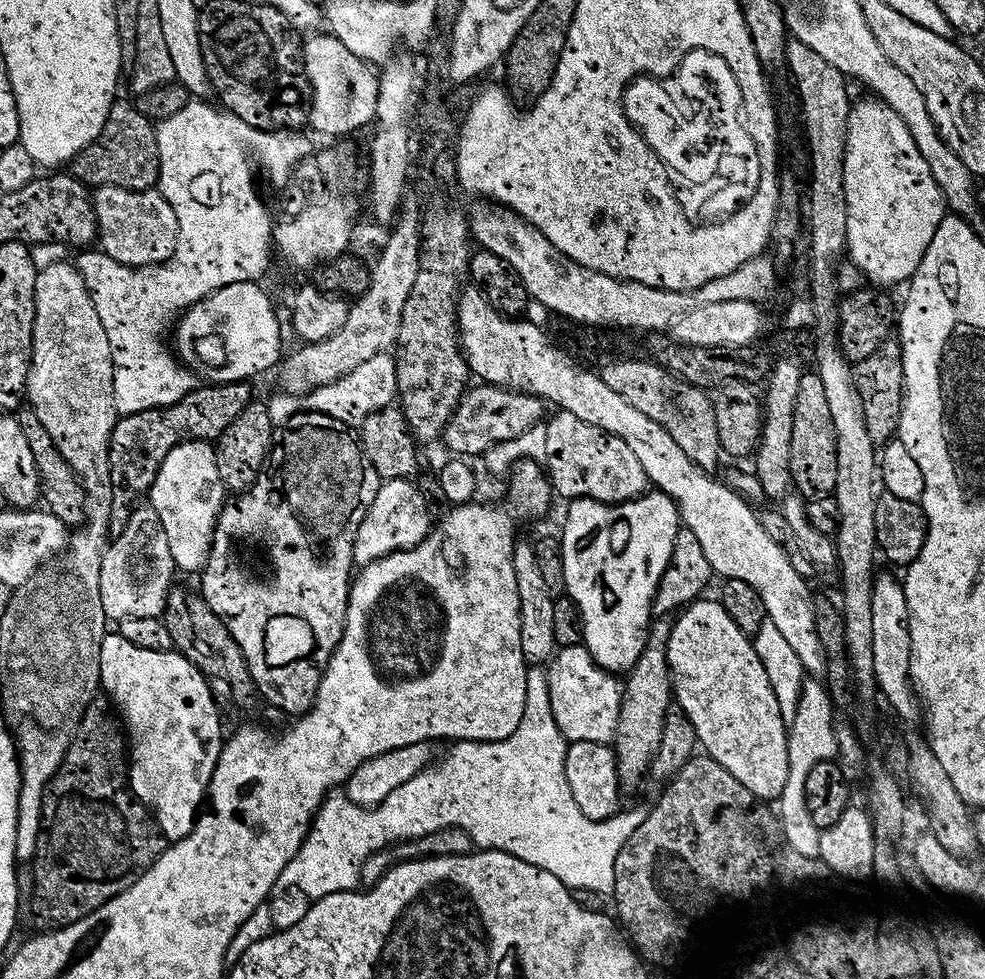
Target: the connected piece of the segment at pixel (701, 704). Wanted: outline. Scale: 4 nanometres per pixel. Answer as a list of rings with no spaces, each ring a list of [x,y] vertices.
[[[704,599],[693,600],[672,620],[672,633],[668,639],[668,668],[672,671],[672,694],[675,703],[692,724],[699,747],[707,755],[712,756],[738,778],[757,799],[763,802],[775,801],[788,777],[785,713],[780,711],[778,698],[770,686],[770,678],[766,678],[766,666],[762,666],[749,633],[743,632],[734,622],[734,618],[726,614],[719,599]]]

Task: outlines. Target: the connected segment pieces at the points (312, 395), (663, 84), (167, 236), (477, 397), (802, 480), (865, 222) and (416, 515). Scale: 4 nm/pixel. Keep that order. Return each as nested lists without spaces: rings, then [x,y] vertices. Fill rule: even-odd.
[[[380,353],[374,358],[367,359],[361,365],[356,366],[348,375],[323,384],[317,388],[295,396],[283,390],[277,391],[271,399],[266,402],[267,413],[274,428],[281,428],[289,417],[296,412],[315,411],[326,413],[338,421],[342,421],[345,426],[358,424],[370,413],[378,408],[389,407],[397,397],[396,395],[396,361],[389,353]]]
[[[697,48],[680,58],[680,65],[672,75],[663,78],[641,76],[624,89],[624,113],[628,115],[628,121],[642,133],[644,140],[656,152],[656,156],[672,169],[675,175],[680,174],[682,180],[688,184],[694,178],[706,178],[706,164],[711,163],[711,159],[704,160],[706,156],[706,152],[702,152],[706,150],[704,142],[712,140],[728,142],[728,146],[736,154],[752,154],[753,139],[744,128],[741,102],[742,94],[738,90],[738,82],[734,74],[730,74],[730,66],[726,66],[726,62],[718,58],[718,54],[710,54],[706,50]]]
[[[104,186],[93,191],[99,249],[114,258],[118,266],[153,267],[163,264],[177,248],[178,218],[159,189],[126,190]]]
[[[480,382],[476,386],[477,388],[469,387],[461,396],[458,406],[452,411],[452,417],[444,427],[442,441],[457,457],[479,457],[493,444],[514,438],[541,423],[540,415],[543,414],[546,404],[539,396],[488,383]]]
[[[815,370],[805,371],[798,382],[798,396],[794,402],[794,434],[790,438],[790,470],[795,487],[804,494],[828,494],[833,491],[836,482],[835,428],[832,425],[829,403],[826,402],[822,379]]]
[[[867,99],[849,107],[845,130],[846,252],[875,285],[903,285],[918,270],[946,205],[926,158],[913,149],[906,122],[895,119],[881,100]]]
[[[411,479],[386,480],[376,489],[374,502],[366,510],[362,522],[356,527],[356,538],[352,542],[352,558],[357,565],[369,564],[390,552],[399,552],[424,539],[430,528],[428,508],[424,496],[412,485]]]

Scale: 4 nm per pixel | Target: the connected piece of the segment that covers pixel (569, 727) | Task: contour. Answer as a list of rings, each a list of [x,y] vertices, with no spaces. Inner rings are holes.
[[[575,644],[563,645],[547,661],[546,671],[550,710],[565,741],[609,743],[615,735],[617,714],[620,712],[622,688],[617,677],[597,667],[587,649]]]

